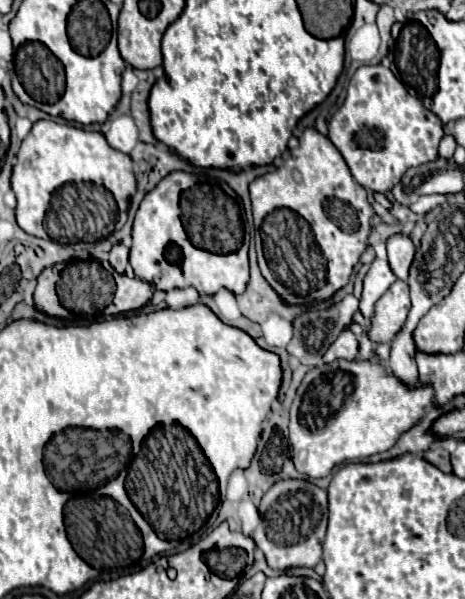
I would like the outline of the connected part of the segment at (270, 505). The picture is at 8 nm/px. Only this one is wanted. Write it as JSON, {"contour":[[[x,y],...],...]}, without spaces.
{"contour":[[[307,480],[275,482],[259,504],[261,522],[253,532],[253,540],[263,550],[273,570],[297,566],[313,568],[321,560],[321,544],[327,530],[327,492]]]}

